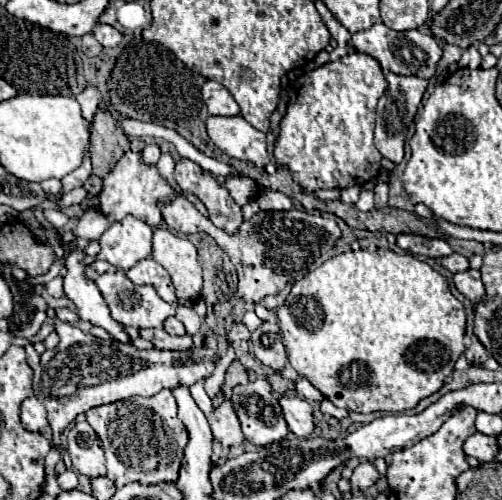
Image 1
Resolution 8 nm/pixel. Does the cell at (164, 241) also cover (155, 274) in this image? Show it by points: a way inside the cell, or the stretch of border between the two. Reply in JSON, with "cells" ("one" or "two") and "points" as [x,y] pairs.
{"cells":"two","points":[[151,257],[166,269],[166,272],[168,272],[169,277],[172,279],[176,298],[181,300],[182,303]]}

